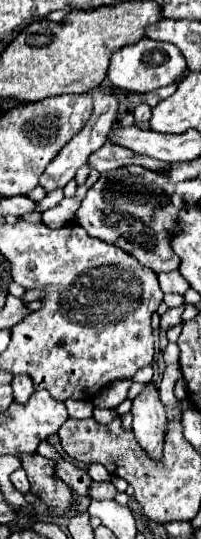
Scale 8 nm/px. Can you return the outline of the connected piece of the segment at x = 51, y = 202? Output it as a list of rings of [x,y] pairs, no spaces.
[[[56,189],[48,193],[45,198],[37,202],[36,211],[43,213],[44,211],[56,206],[63,198],[63,189]]]

